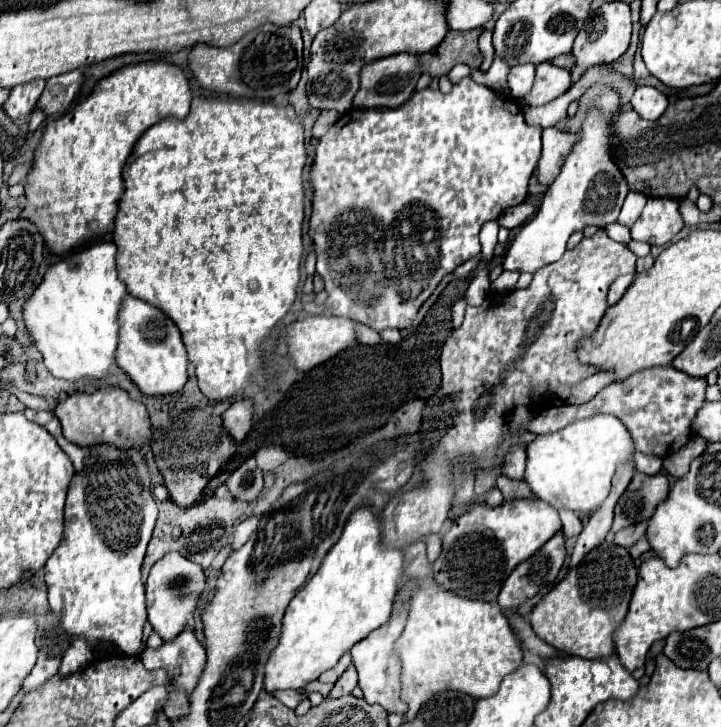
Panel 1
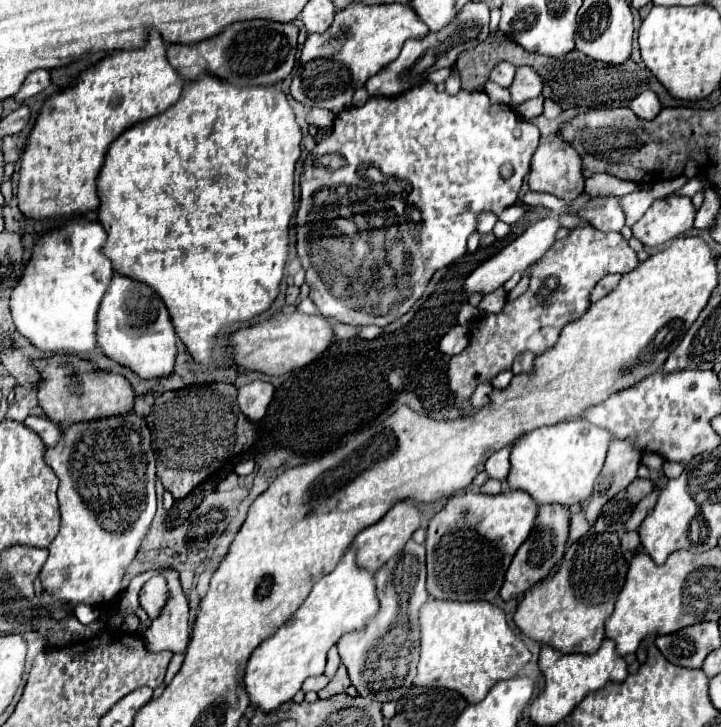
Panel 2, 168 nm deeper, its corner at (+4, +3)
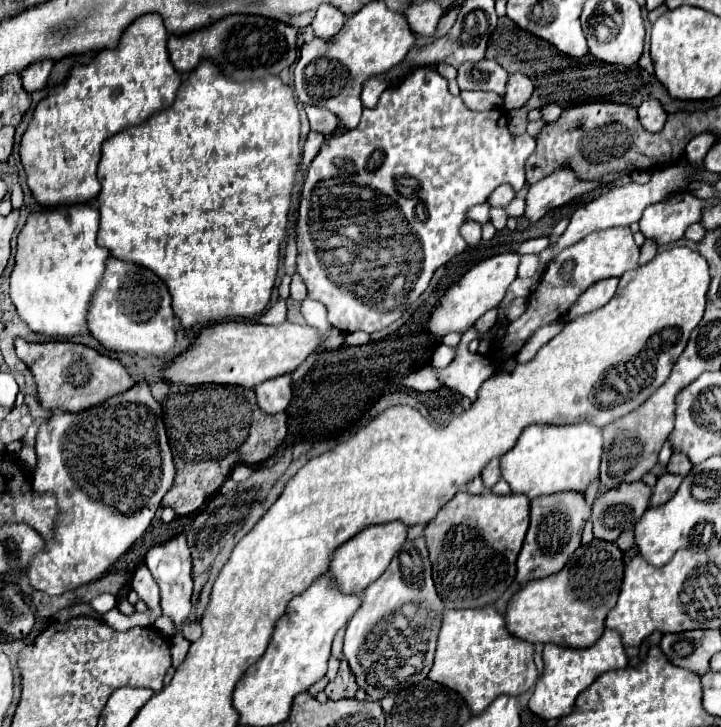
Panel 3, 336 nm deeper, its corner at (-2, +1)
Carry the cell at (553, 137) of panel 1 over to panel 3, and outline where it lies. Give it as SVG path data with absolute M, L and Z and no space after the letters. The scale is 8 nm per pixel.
M558 166L552 174L542 178L540 182L532 184L526 196L526 212L524 216L530 222L540 220L548 210L558 208L574 200L576 196L584 192L592 192L600 187L622 187L631 183L631 176L620 177L610 184L602 184L599 181L580 180L578 174L570 166Z

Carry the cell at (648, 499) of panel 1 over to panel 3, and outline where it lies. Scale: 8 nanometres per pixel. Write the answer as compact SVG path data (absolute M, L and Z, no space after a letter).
M644 482L624 484L608 490L592 504L594 536L614 542L624 530L632 530L648 510L652 488Z

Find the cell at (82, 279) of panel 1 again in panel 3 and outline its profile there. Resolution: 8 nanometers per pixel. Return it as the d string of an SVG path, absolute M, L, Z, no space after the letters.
M90 204L60 206L32 214L18 234L16 264L10 274L10 298L22 322L46 338L88 336L88 308L100 286L110 252L96 244L100 218Z

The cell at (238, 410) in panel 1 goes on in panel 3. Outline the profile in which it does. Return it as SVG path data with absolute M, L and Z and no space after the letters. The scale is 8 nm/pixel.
M278 376L270 382L262 382L254 388L256 392L256 402L258 408L264 414L276 414L284 412L290 398L292 398L292 388L290 388L290 376Z

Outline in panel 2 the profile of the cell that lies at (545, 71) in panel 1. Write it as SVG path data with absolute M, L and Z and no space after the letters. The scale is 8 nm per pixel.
M520 66L518 74L514 76L514 84L510 84L510 108L514 108L516 104L522 104L530 98L540 96L542 92L542 80L538 78L538 74L528 68L528 66Z

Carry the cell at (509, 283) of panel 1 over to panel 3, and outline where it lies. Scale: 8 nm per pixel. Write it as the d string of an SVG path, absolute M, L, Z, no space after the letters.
M530 254L530 256L522 256L522 262L520 262L520 268L518 268L518 278L528 278L536 272L538 268L538 262L536 262L536 256Z

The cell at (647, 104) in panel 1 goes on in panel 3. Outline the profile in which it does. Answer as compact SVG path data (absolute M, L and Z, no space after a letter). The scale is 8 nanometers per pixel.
M646 100L640 104L638 108L638 114L640 114L640 122L642 126L648 130L648 132L658 132L664 128L666 124L666 110L662 108L662 104L658 100Z

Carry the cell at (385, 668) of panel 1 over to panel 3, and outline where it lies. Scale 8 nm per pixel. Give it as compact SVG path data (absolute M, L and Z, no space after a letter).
M424 538L408 540L386 572L364 590L364 602L348 622L344 636L344 656L358 686L370 700L396 696L400 690L422 682L428 676L434 660L442 610L444 604L432 582L426 542Z

